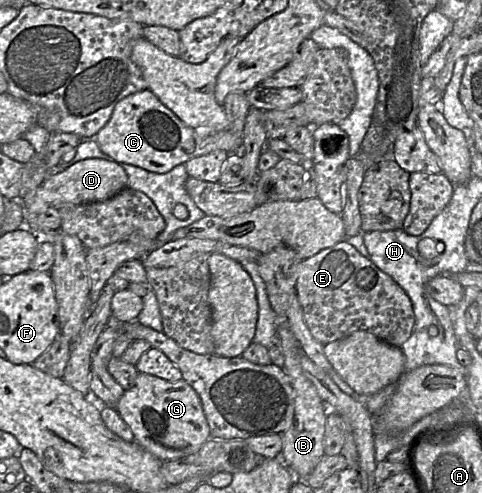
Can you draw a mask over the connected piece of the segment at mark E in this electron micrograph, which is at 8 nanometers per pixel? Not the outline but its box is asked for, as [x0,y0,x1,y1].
[295,240,416,347]

